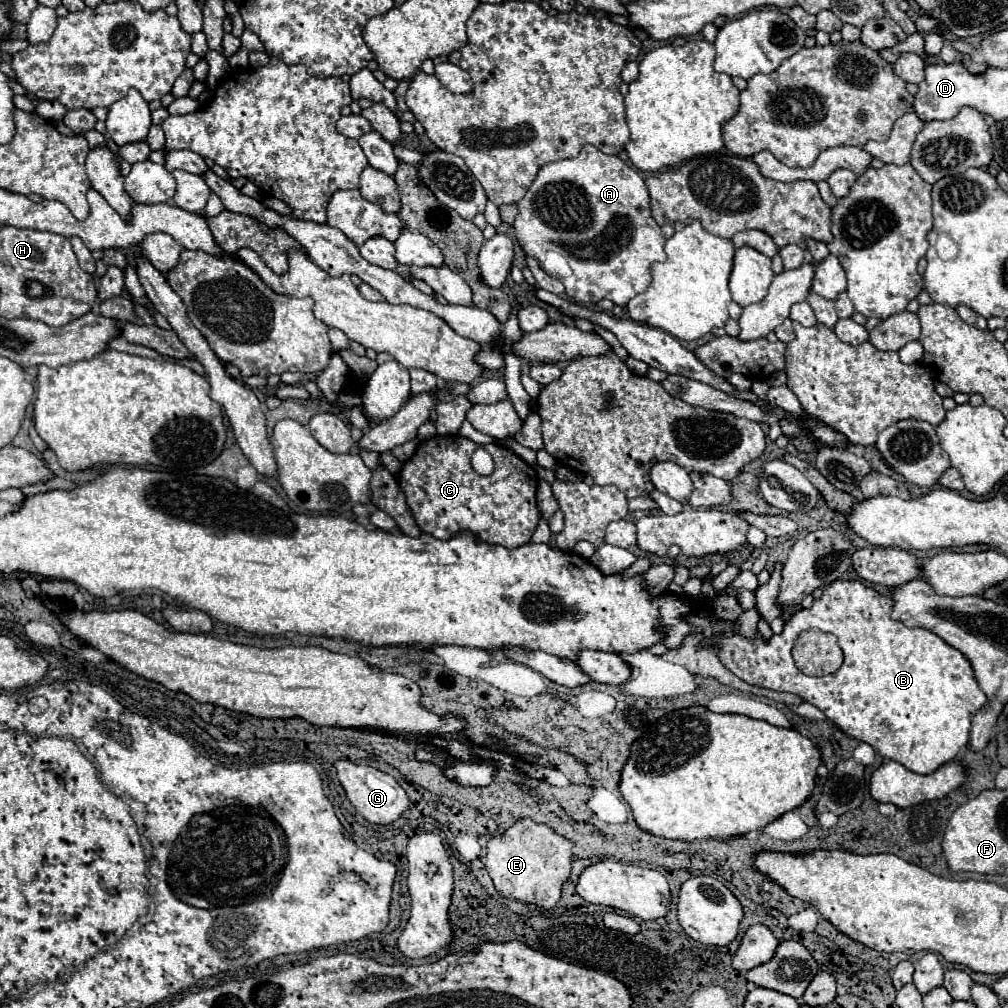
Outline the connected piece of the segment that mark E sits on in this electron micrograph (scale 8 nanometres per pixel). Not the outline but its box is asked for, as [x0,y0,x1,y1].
[485,819,571,909]

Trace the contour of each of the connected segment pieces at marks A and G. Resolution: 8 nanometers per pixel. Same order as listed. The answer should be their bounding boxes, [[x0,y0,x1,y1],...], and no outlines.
[[515,145,667,307],[335,761,409,825]]

